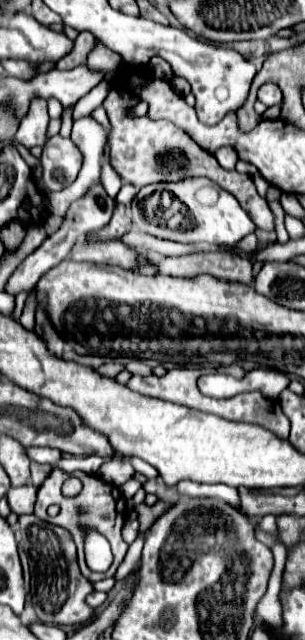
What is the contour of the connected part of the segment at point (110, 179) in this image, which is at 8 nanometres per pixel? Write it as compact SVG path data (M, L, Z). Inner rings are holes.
M105 151L103 171L101 171L101 183L103 183L103 189L107 191L107 195L115 199L115 195L117 195L117 193L119 193L119 189L121 189L121 179L119 179L119 175L111 169L109 159L107 159L107 151Z

